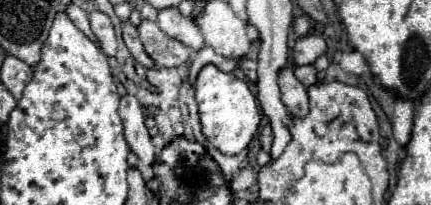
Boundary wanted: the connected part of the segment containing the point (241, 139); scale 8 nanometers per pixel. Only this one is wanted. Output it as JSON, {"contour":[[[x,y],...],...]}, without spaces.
{"contour":[[[207,64],[201,68],[195,80],[195,100],[199,106],[201,130],[213,148],[223,154],[239,154],[249,146],[251,138],[259,128],[261,114],[257,108],[257,100],[245,80],[237,78],[235,74],[221,72],[213,64]]]}

